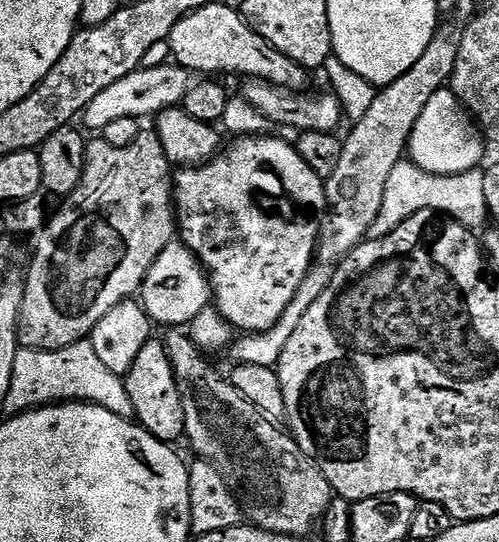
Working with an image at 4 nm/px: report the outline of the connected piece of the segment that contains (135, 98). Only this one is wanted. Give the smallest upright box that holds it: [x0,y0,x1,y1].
[82,40,194,130]

